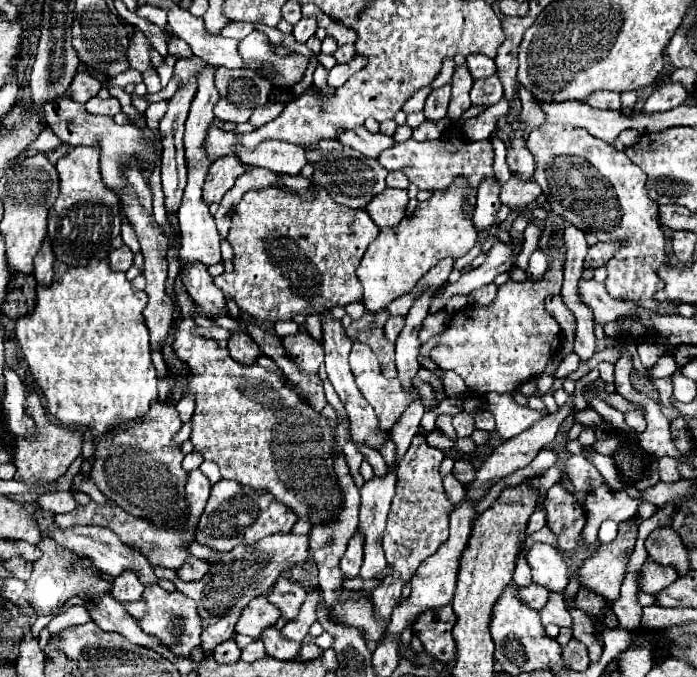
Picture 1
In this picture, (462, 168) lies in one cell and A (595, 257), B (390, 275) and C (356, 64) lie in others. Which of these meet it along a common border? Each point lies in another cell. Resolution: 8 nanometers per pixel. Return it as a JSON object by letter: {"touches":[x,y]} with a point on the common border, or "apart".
{"A":"apart","B":{"touches":[453,183]},"C":"apart"}

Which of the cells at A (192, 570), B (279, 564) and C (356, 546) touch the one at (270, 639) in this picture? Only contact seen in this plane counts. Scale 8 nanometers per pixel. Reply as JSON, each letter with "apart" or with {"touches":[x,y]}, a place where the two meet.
{"A":"apart","B":"apart","C":"apart"}

